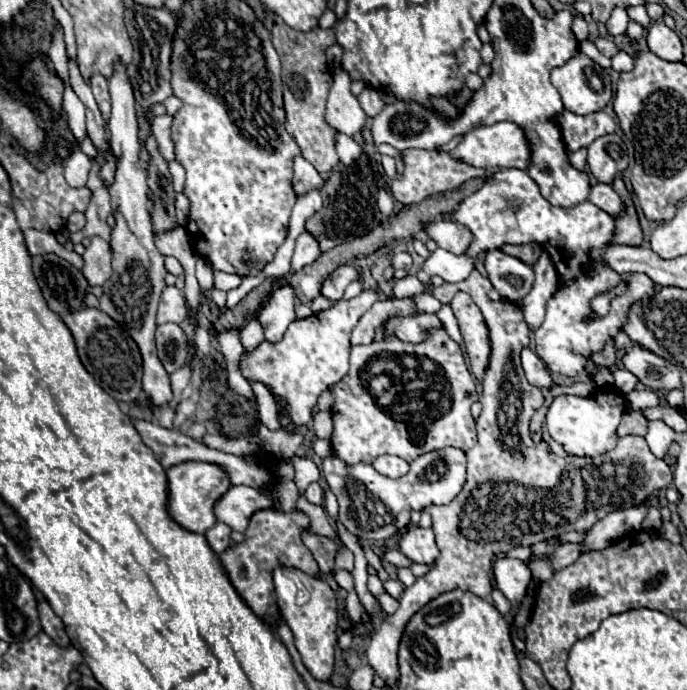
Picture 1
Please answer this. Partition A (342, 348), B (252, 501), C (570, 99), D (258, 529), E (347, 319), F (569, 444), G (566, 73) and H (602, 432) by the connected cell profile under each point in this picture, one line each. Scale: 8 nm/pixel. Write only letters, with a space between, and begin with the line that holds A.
A E
B
C G
D
F H

